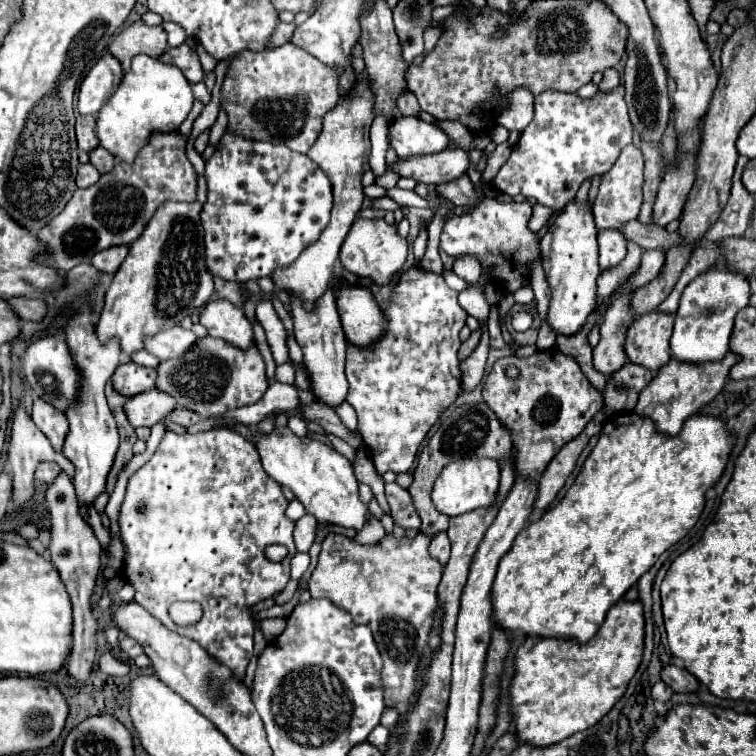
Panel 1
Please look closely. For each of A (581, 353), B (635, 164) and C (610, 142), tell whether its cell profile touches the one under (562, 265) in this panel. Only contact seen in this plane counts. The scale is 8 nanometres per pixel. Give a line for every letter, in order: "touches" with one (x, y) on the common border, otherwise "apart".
A: touches (579, 328)
B: touches (594, 217)
C: touches (564, 207)

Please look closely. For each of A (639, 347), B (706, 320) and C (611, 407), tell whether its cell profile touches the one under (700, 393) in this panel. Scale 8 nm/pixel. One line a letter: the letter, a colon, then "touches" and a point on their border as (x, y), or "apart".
A: touches (663, 365)
B: touches (699, 363)
C: touches (641, 391)

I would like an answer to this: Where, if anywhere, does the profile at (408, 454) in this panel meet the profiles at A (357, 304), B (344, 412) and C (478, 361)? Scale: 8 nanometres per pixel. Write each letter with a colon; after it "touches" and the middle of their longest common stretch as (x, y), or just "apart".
A: touches (375, 340)
B: touches (355, 413)
C: touches (461, 375)

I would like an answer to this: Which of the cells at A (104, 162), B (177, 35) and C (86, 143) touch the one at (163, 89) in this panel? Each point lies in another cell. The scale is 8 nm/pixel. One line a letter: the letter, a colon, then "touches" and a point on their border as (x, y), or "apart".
A: touches (109, 152)
B: apart
C: touches (96, 131)

